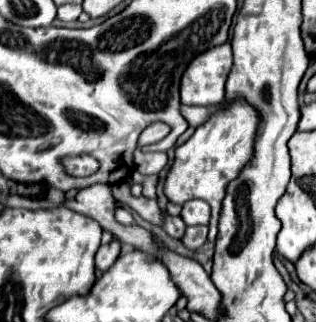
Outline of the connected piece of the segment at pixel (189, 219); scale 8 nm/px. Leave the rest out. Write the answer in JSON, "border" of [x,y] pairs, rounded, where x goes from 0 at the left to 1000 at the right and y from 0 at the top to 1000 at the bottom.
{"border":[[[608,618],[576,637],[576,680],[589,699],[658,699],[665,686],[665,643],[646,624]]]}

